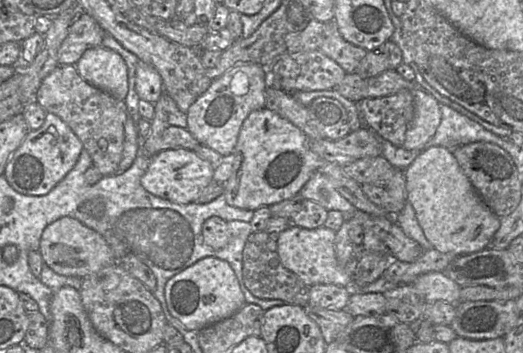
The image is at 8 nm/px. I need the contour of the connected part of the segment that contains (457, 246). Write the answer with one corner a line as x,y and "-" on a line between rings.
441,146
428,147
404,172
406,199
435,250
460,256
487,248
500,226
500,218
483,201
451,150

